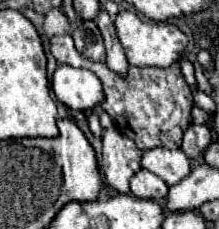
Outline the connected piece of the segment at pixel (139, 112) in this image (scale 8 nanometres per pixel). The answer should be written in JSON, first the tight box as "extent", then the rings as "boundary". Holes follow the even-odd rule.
{"extent":[51,35,193,151],"boundary":[[[71,35],[51,37],[51,53],[55,55],[59,65],[67,63],[71,67],[83,67],[93,71],[101,79],[103,93],[105,93],[105,101],[101,107],[113,117],[117,129],[127,133],[141,151],[147,151],[153,147],[167,147],[167,149],[181,147],[183,131],[189,127],[189,119],[191,119],[193,95],[189,91],[189,85],[185,83],[179,61],[173,63],[169,69],[153,69],[153,67],[137,69],[129,65],[127,75],[119,75],[119,73],[113,73],[105,63],[95,63],[95,61],[89,61],[87,57],[81,57],[81,53],[73,45]],[[177,105],[183,107],[183,127],[165,127],[165,123],[171,119],[173,111],[177,109]]]}

